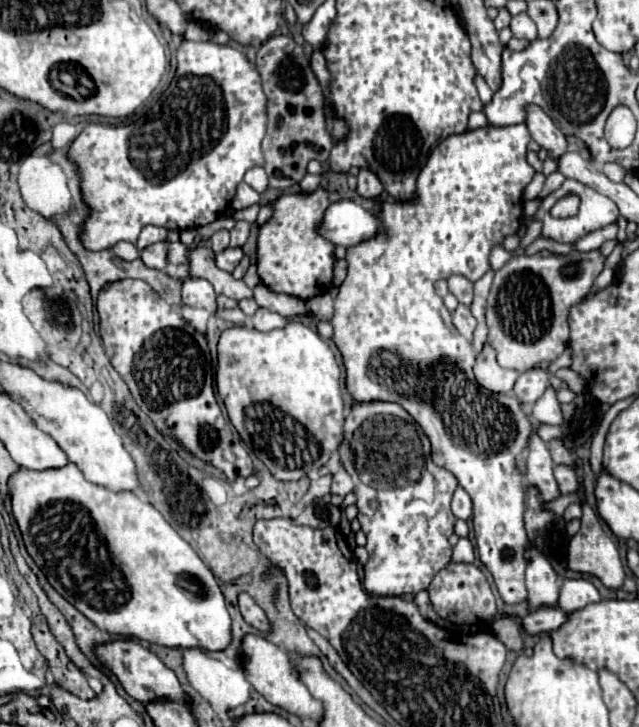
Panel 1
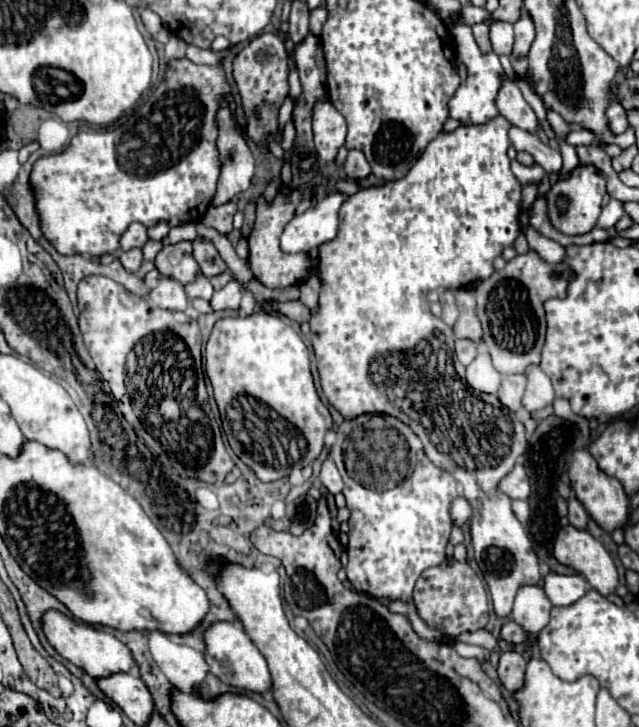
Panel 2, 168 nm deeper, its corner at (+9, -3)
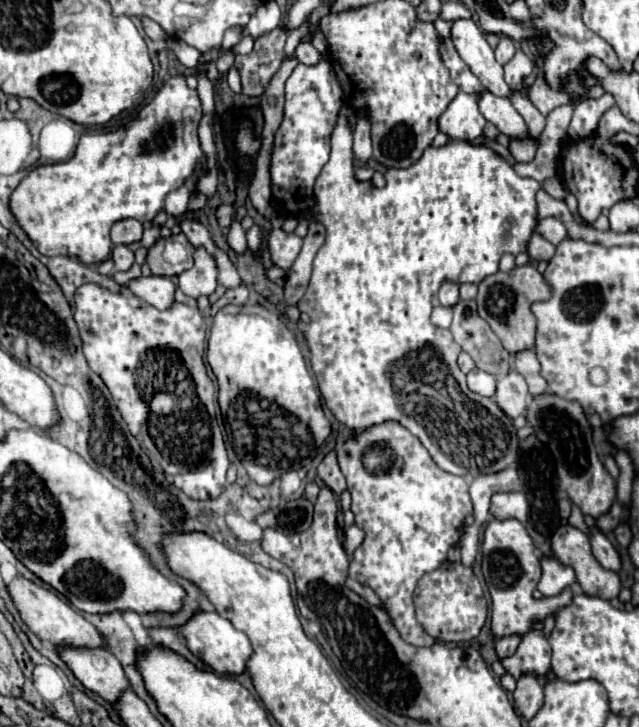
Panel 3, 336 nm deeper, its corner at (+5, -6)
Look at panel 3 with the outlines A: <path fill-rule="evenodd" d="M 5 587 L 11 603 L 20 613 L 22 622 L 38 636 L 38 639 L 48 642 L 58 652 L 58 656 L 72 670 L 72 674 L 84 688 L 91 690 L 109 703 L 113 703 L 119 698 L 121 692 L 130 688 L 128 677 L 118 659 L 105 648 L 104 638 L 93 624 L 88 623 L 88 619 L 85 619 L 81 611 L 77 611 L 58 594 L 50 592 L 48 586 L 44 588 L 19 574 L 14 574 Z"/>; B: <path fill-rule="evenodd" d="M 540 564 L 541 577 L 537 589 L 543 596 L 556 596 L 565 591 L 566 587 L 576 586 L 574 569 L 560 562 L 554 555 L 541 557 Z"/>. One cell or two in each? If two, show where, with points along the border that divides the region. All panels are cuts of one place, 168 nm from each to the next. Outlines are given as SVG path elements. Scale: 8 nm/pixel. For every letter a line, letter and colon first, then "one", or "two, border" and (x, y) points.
A: two, border (104, 647), (61, 644), (54, 648)
B: one

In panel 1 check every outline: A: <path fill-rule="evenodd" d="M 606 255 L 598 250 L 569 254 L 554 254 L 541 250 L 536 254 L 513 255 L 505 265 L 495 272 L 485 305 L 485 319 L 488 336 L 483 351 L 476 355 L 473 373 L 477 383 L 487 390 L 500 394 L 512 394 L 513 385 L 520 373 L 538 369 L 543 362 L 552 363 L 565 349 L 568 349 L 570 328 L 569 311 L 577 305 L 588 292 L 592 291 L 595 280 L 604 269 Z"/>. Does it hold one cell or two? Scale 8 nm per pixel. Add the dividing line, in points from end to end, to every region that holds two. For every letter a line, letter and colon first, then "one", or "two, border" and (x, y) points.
A: two, border (486, 343), (492, 348), (496, 361), (502, 367), (515, 369), (519, 373)

